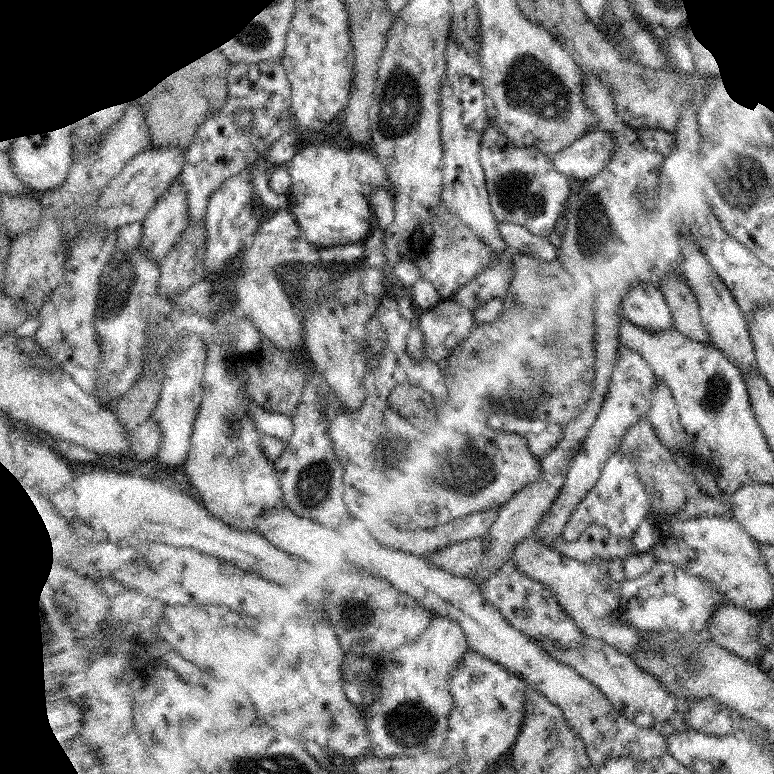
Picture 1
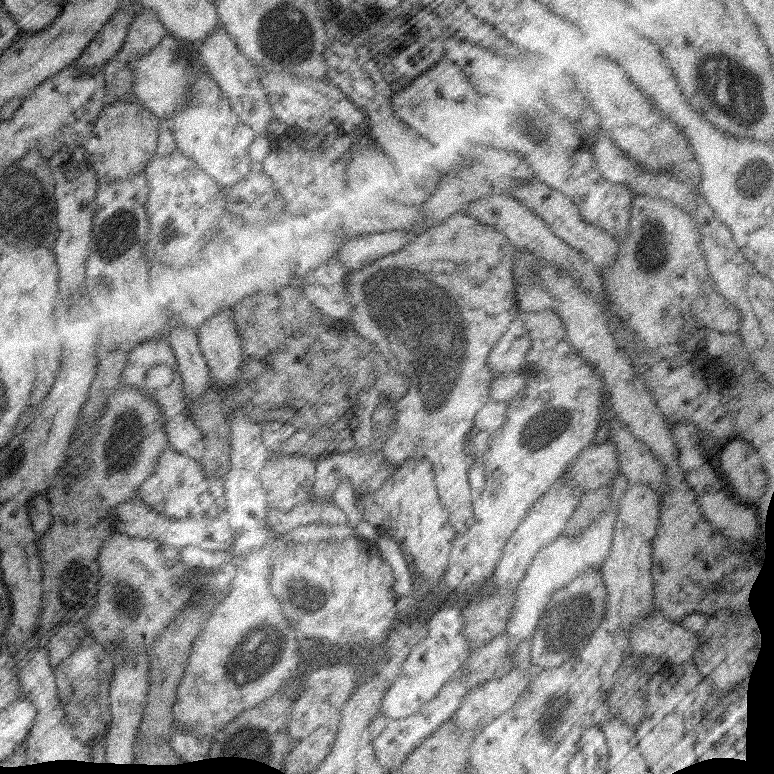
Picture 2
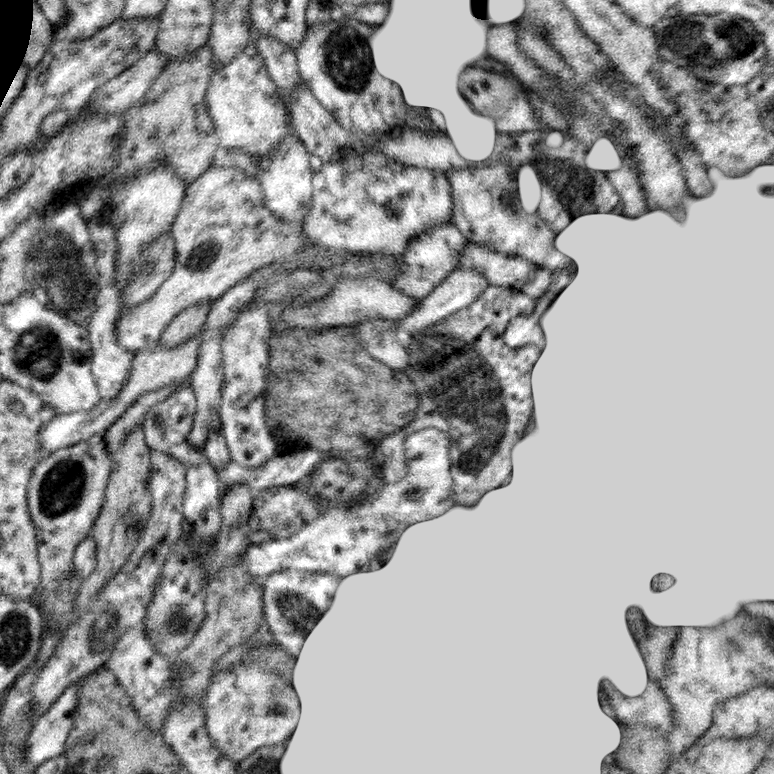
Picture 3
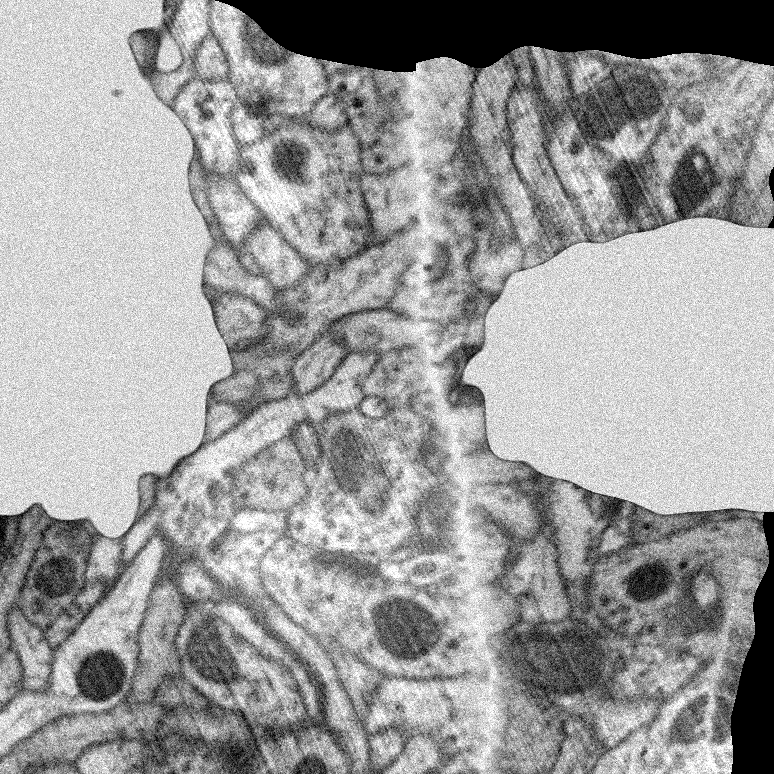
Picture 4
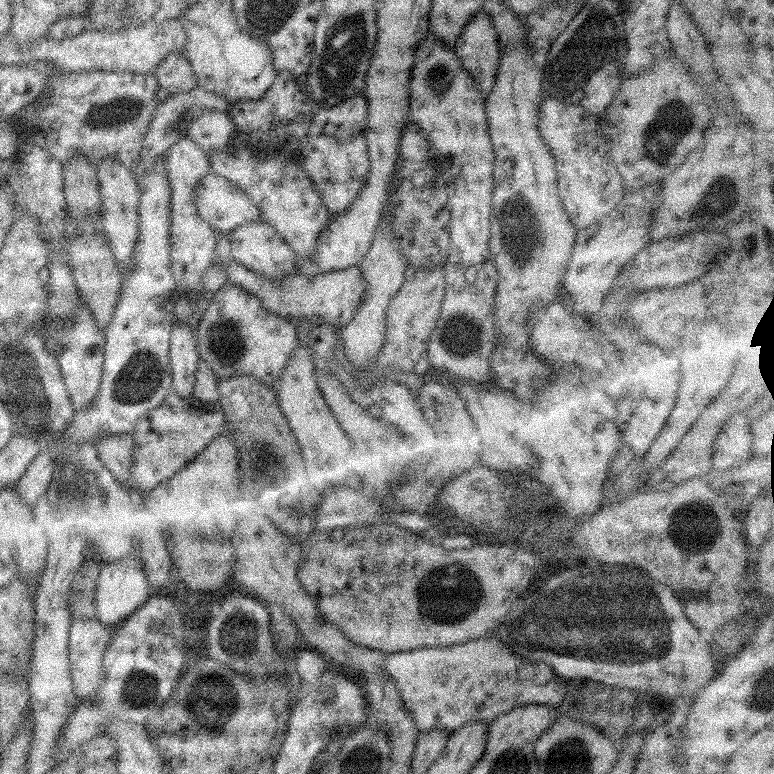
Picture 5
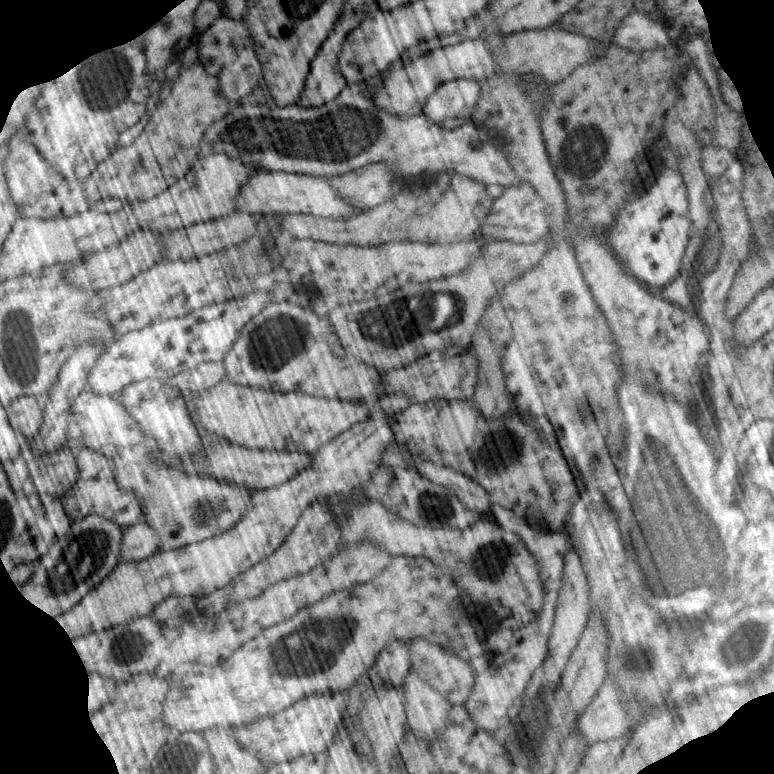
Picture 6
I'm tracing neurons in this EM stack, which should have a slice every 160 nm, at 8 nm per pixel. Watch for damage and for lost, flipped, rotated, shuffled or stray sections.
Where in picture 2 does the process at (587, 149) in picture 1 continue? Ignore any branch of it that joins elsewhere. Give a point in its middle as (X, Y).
(135, 519)

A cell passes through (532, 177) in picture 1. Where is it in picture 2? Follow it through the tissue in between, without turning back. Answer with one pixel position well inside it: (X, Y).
(178, 489)

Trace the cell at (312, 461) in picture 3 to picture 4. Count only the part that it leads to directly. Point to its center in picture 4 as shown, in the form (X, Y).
(247, 521)

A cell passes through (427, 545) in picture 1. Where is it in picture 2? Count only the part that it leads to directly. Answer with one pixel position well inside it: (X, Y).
(357, 252)

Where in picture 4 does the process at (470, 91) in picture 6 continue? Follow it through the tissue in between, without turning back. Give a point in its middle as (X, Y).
(104, 565)

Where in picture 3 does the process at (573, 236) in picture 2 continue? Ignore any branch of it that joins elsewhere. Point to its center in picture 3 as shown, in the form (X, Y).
(496, 212)

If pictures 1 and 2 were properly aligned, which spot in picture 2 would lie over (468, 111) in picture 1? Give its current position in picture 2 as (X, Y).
(200, 609)

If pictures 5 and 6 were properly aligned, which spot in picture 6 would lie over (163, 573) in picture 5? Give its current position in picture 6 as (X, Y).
(447, 166)

